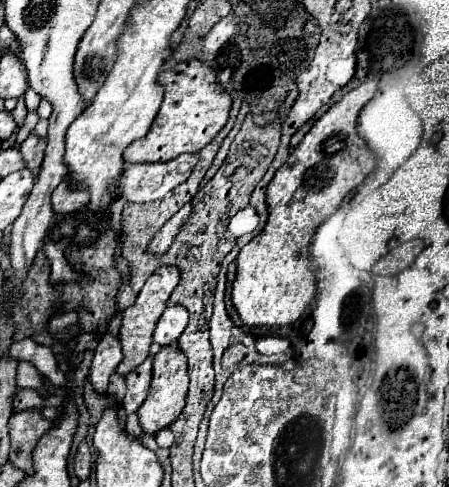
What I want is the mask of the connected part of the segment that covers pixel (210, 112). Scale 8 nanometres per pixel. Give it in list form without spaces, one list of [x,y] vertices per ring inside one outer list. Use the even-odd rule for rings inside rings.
[[[192,58],[192,60],[176,64],[172,70],[162,70],[160,82],[166,90],[164,102],[160,106],[160,112],[158,112],[150,132],[142,140],[132,142],[126,148],[124,160],[130,164],[166,162],[184,152],[188,152],[188,154],[200,152],[206,144],[212,142],[212,138],[228,122],[232,96],[228,90],[224,90],[216,82],[216,74],[200,60]]]

